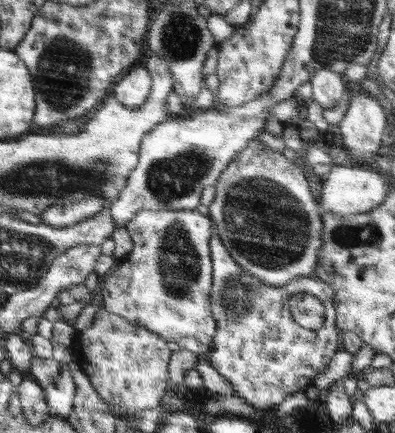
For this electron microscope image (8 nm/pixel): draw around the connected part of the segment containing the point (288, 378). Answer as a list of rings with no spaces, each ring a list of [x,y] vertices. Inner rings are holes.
[[[212,223],[213,239],[210,242],[212,263],[211,283],[211,315],[215,321],[215,338],[210,347],[211,359],[208,361],[232,386],[231,393],[256,409],[275,409],[289,395],[304,392],[308,387],[319,383],[319,375],[330,364],[333,355],[339,349],[340,337],[336,327],[336,309],[333,303],[334,292],[327,283],[317,278],[315,273],[303,278],[295,278],[287,286],[267,286],[259,282],[253,275],[245,272],[243,268],[232,259],[227,248],[217,239],[216,229]],[[299,293],[309,293],[317,297],[324,306],[326,321],[321,330],[307,330],[293,321],[290,313],[289,299]]]

